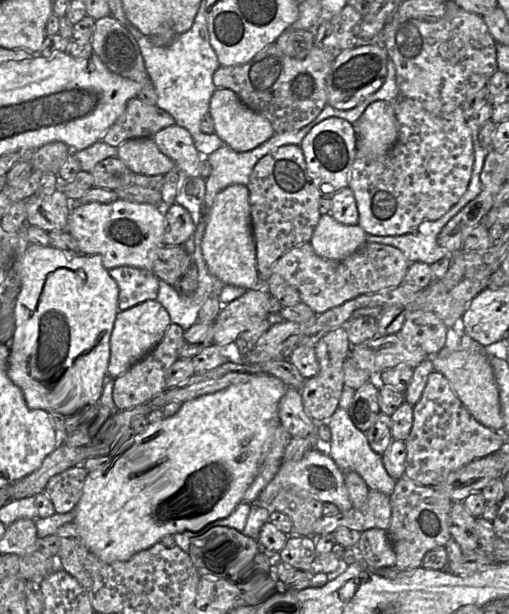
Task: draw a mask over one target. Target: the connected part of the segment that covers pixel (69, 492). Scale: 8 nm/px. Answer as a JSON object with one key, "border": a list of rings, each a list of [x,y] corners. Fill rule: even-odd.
{"border":[[[74,466],[49,480],[45,492],[57,513],[65,514],[74,510],[82,496],[88,473],[84,466]]]}

